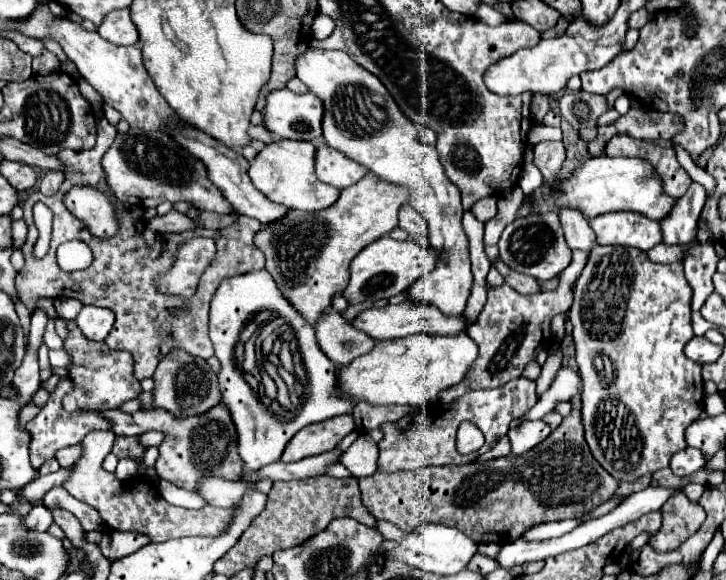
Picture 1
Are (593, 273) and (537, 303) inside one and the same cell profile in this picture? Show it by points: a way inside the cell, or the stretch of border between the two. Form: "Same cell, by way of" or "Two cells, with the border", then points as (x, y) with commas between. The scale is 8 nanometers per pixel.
Two cells, with the border (568, 312), (573, 306), (573, 285), (587, 264), (586, 256)

